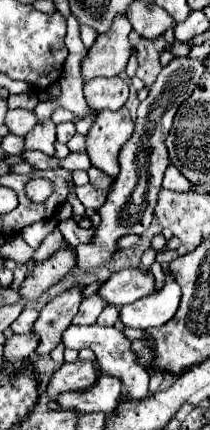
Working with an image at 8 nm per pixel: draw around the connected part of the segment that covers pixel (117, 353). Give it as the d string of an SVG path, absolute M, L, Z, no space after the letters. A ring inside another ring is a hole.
M70 326L64 336L62 336L62 344L66 348L90 348L96 354L96 360L100 362L102 374L110 374L122 380L124 384L124 392L138 400L138 398L146 398L148 396L148 372L136 362L136 354L132 354L132 342L124 336L122 330L116 330L116 326Z

